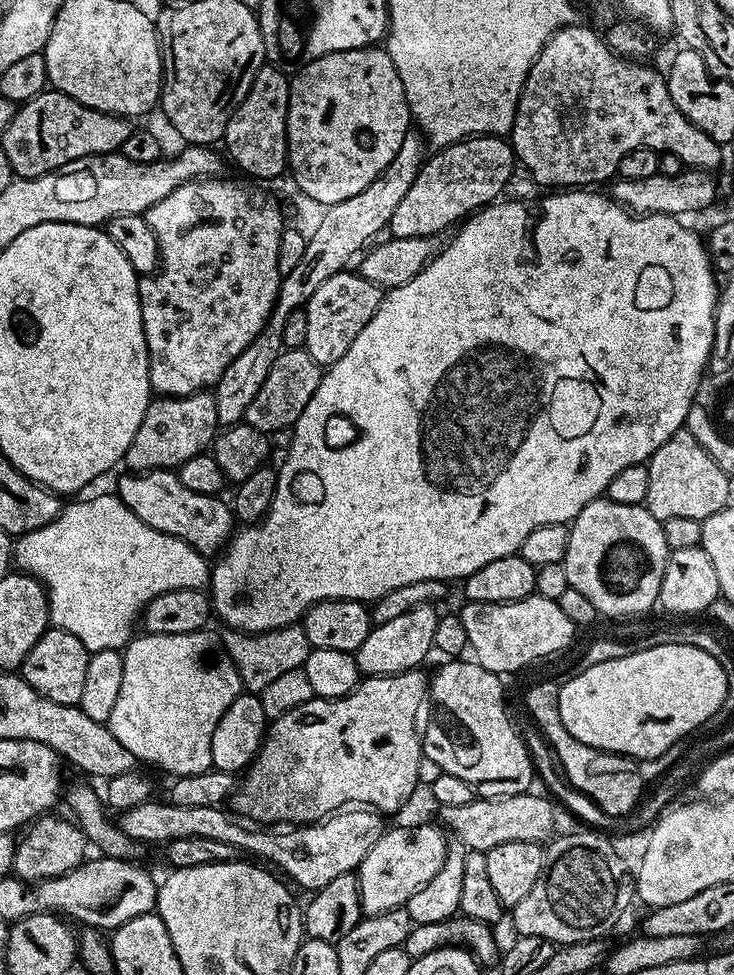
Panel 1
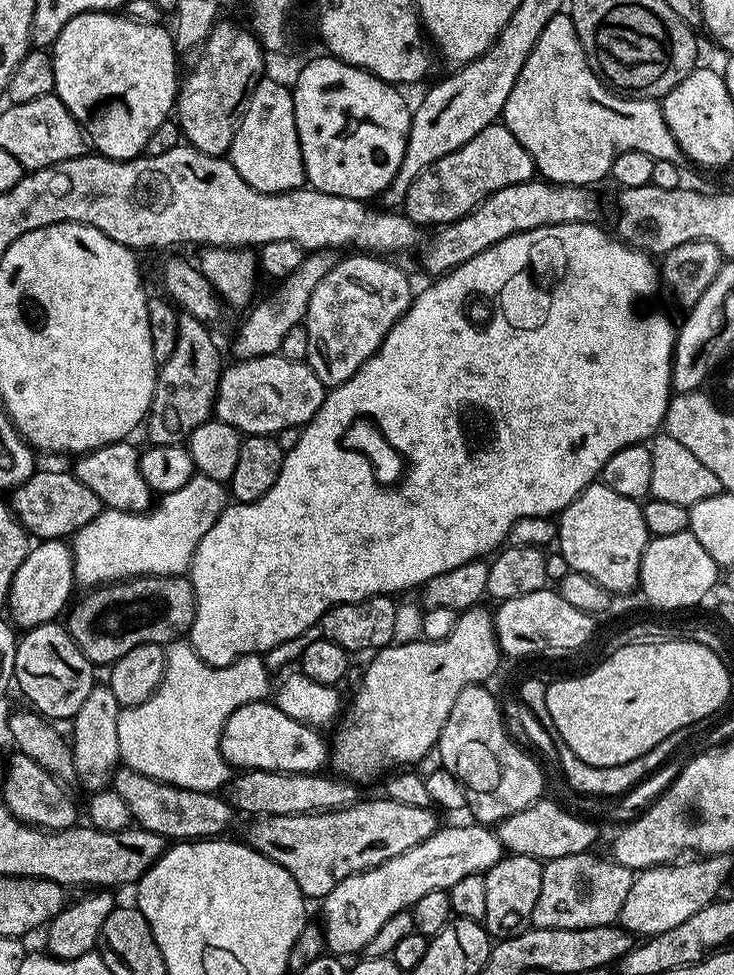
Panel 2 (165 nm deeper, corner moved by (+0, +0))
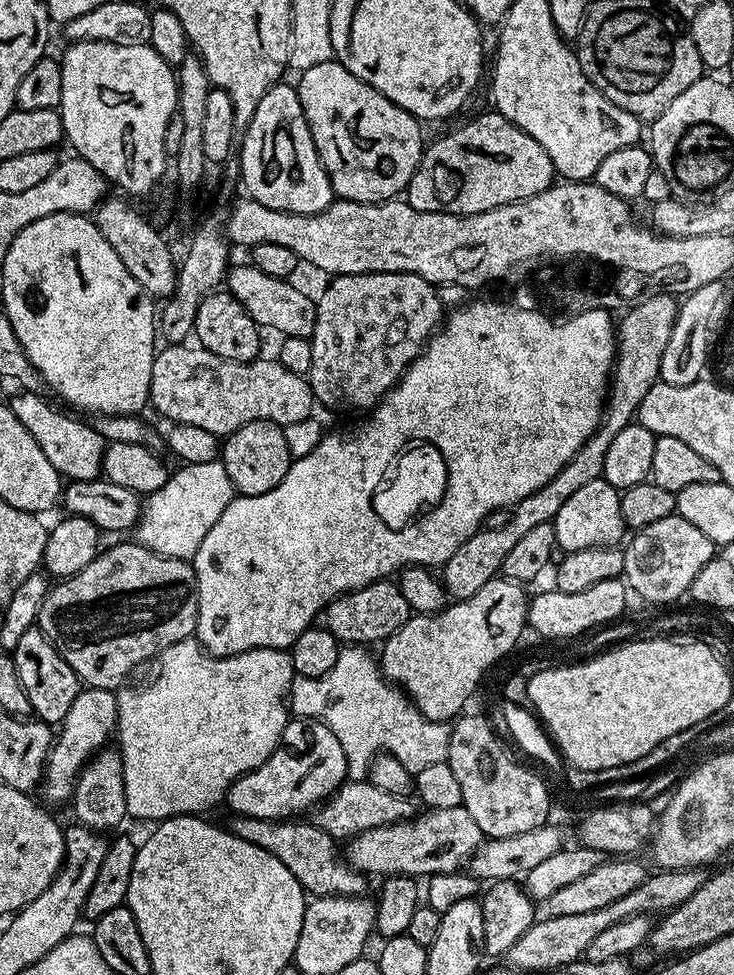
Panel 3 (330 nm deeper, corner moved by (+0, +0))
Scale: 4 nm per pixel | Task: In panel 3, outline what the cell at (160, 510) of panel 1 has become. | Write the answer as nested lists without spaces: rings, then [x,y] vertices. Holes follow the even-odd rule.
[[[18,392],[8,407],[22,426],[30,431],[38,446],[46,454],[50,466],[58,470],[58,474],[65,481],[73,480],[98,480],[104,470],[104,450],[106,441],[98,430],[94,430],[87,419],[75,420],[67,411],[59,412],[54,405],[48,404],[41,393]]]

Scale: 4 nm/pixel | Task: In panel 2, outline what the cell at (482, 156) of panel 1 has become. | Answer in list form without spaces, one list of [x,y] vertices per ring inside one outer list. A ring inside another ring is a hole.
[[[497,122],[486,126],[482,134],[474,134],[474,138],[470,138],[466,146],[454,150],[454,154],[446,154],[446,158],[438,158],[438,162],[422,170],[406,194],[402,211],[418,226],[452,224],[477,208],[487,196],[494,194],[494,190],[533,179],[535,172],[536,163],[522,142],[518,142],[503,123]]]

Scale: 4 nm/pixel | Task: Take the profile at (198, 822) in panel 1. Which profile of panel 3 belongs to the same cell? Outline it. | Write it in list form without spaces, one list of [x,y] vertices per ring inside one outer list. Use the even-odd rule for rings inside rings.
[[[453,806],[451,810],[430,808],[399,824],[358,834],[353,840],[347,841],[346,859],[353,868],[369,877],[427,878],[443,872],[461,871],[485,839],[482,830],[478,830],[478,822],[470,818],[463,806]]]

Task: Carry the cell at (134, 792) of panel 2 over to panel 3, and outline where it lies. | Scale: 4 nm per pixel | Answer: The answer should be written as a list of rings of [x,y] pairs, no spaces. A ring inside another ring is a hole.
[[[241,816],[233,821],[233,824],[230,824],[230,831],[238,838],[242,838],[242,842],[250,842],[250,846],[258,846],[274,854],[274,858],[278,858],[278,862],[282,862],[282,866],[286,866],[286,870],[290,870],[294,878],[298,878],[298,882],[309,897],[365,895],[365,873],[359,872],[348,863],[341,849],[340,852],[336,849],[339,848],[337,840],[326,834],[326,830],[322,830],[317,824],[296,824],[300,822],[292,818],[267,820],[249,816]]]

